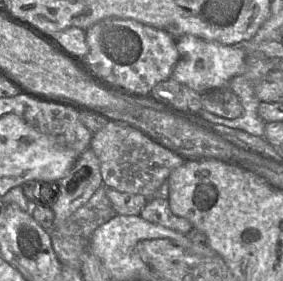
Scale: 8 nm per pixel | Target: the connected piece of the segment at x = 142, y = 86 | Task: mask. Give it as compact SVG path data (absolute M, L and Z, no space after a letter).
M106 18L85 31L89 51L82 57L91 69L116 89L147 96L153 87L171 77L179 59L176 39L165 30L133 19Z

